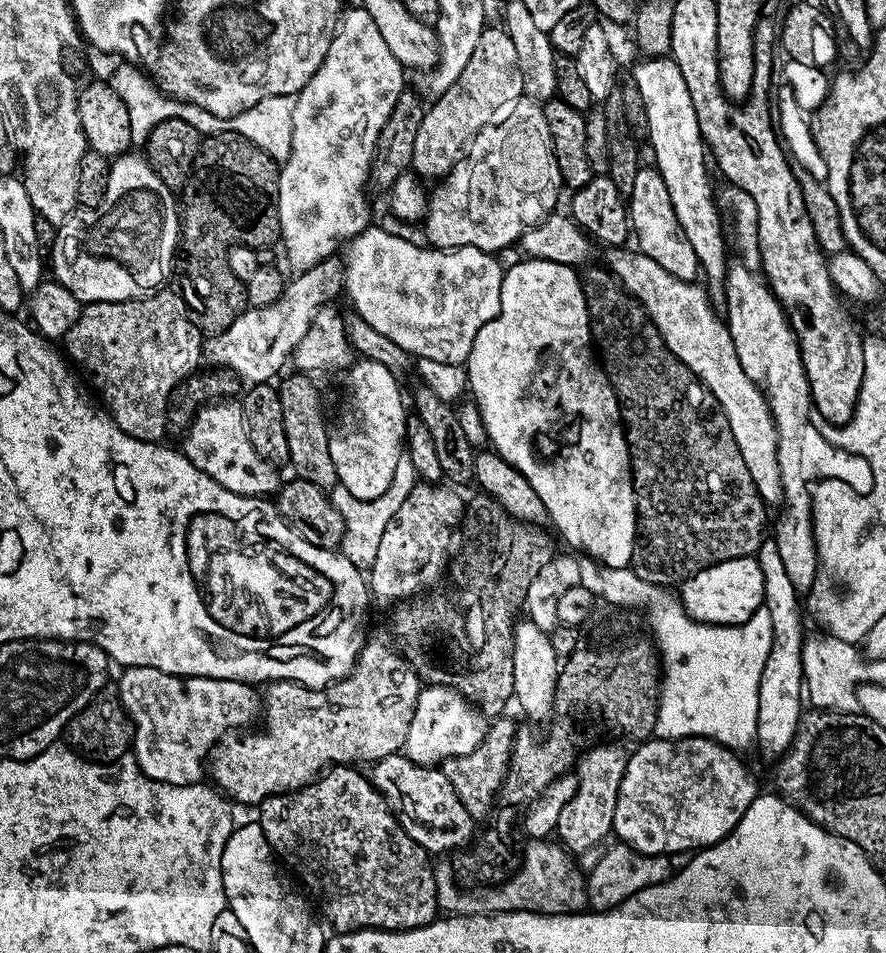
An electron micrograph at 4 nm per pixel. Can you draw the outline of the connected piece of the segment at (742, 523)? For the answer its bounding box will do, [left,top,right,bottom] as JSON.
[598,296,766,586]

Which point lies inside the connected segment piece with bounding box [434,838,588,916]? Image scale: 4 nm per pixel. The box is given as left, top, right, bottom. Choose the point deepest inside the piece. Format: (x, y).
(546, 882)

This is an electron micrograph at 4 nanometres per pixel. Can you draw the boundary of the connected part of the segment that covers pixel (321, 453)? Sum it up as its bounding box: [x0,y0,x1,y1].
[278,374,338,490]

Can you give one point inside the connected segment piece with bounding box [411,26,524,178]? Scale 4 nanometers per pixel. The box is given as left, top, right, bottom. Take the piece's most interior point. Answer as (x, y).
(490, 85)

